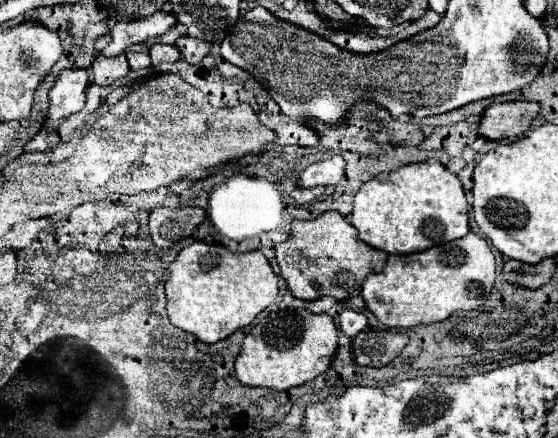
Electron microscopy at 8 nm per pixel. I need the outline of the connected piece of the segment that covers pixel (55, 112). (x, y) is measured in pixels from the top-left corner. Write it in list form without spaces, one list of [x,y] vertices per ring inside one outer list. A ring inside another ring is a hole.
[[[69,68],[63,70],[49,92],[49,114],[45,122],[47,132],[55,132],[61,120],[85,106],[85,90],[89,86],[87,70]]]

